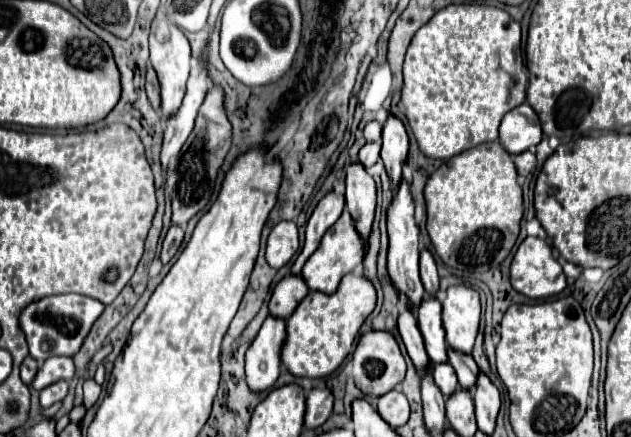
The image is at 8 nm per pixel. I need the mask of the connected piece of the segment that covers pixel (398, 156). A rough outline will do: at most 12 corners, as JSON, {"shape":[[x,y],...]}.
{"shape":[[398,117],[382,127],[380,157],[396,185],[408,155],[408,135]]}

